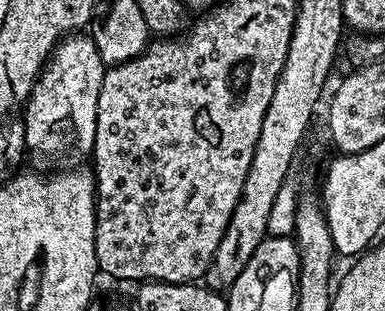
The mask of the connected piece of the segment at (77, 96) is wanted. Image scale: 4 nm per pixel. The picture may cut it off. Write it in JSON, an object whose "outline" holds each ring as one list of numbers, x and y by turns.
{"outline":[[74,32,62,37,53,47,49,60,35,80,33,91,23,104,23,121,25,123,25,148,30,155,50,162,50,167,65,168,70,164,81,164,93,153,95,144,95,128,99,116,99,88,103,88,103,76,106,72,105,61,99,56,99,48,92,37,85,32]]}

